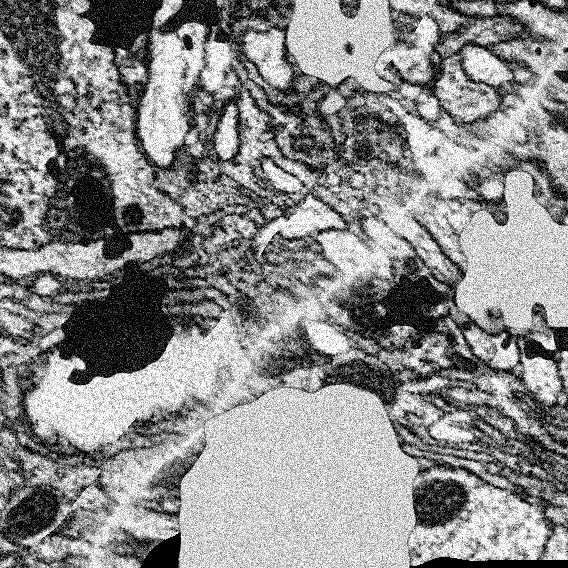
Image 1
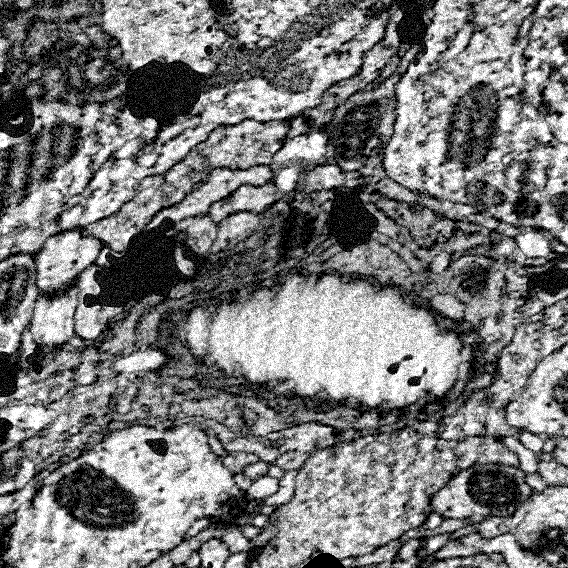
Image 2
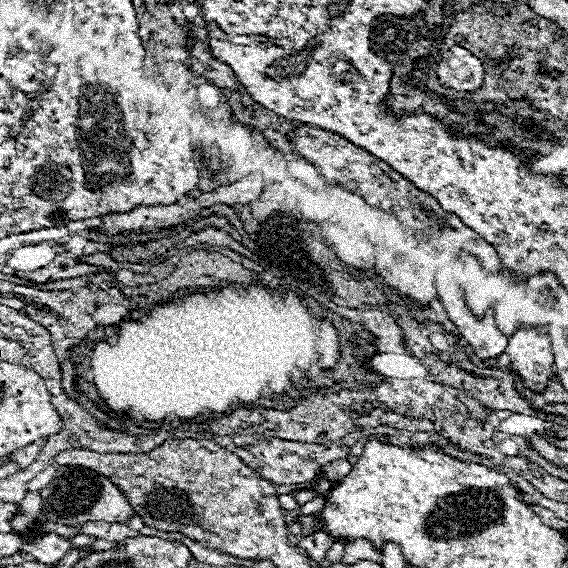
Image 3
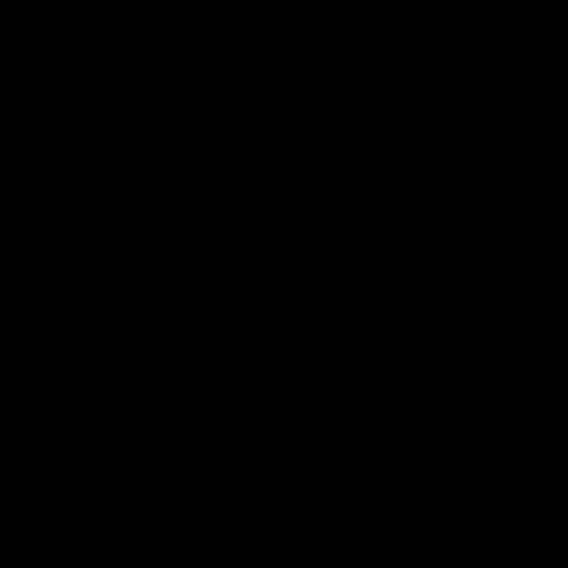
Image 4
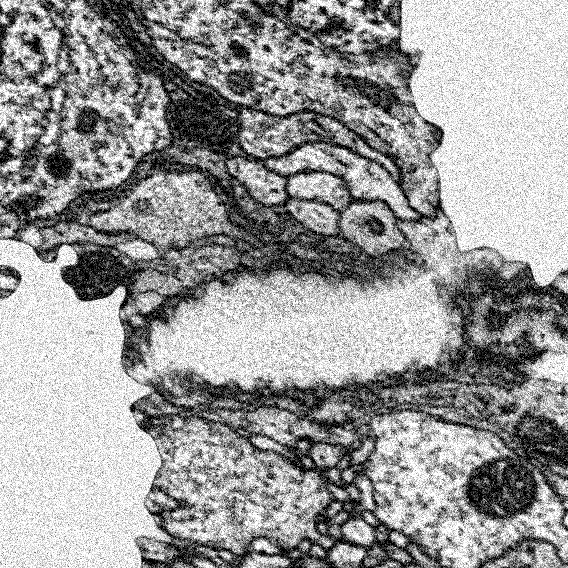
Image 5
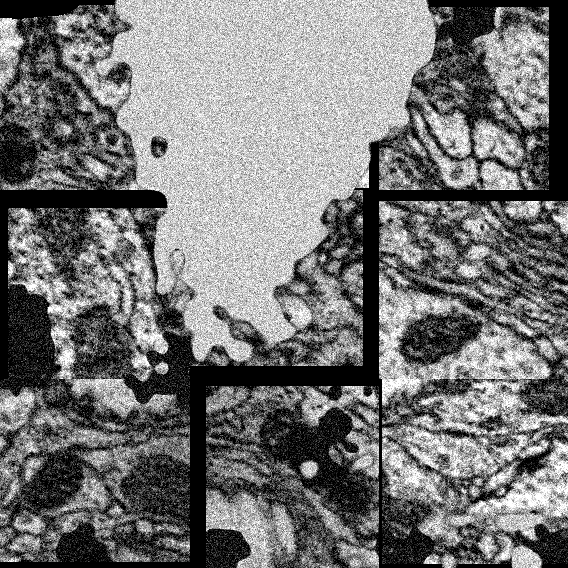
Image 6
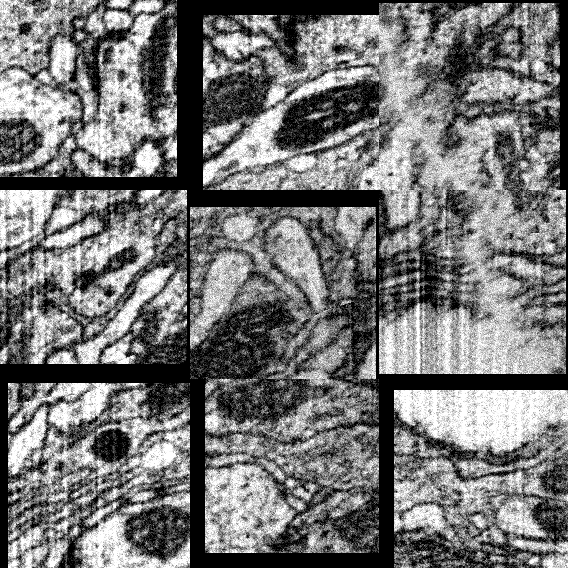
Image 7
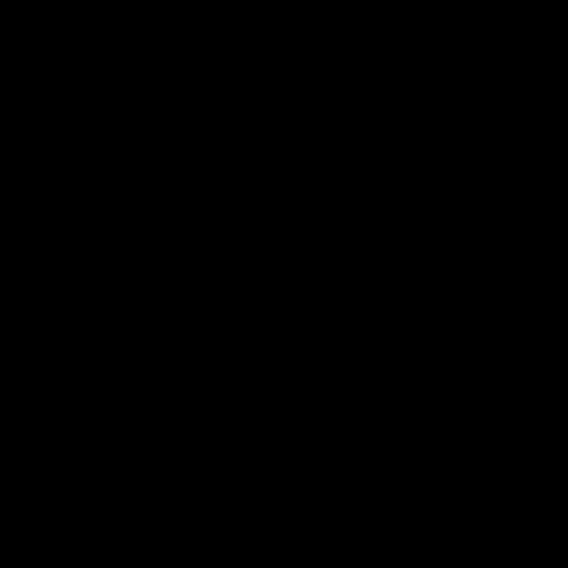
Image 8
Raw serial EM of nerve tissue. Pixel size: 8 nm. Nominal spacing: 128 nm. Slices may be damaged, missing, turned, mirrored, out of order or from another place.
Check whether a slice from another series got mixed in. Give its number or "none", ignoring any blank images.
none

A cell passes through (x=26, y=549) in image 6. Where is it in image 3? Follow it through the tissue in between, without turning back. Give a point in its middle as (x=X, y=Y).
(x=17, y=560)

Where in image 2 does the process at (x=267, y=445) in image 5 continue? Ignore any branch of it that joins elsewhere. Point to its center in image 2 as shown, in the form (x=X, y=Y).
(x=264, y=486)

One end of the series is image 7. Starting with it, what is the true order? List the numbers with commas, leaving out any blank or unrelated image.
7, 1, 6, 3, 2, 5

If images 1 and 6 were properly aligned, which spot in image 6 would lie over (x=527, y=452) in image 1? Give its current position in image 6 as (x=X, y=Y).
(x=511, y=294)

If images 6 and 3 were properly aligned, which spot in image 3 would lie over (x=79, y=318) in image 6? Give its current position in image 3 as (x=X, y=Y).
(x=82, y=115)

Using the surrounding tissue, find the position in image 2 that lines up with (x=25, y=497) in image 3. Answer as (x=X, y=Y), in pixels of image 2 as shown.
(x=552, y=491)

